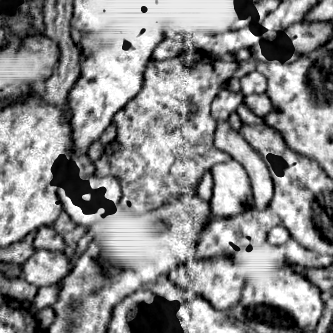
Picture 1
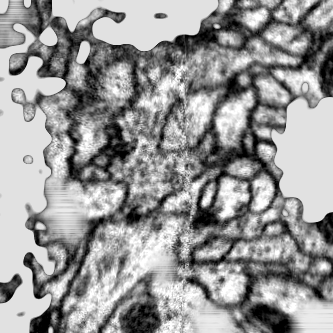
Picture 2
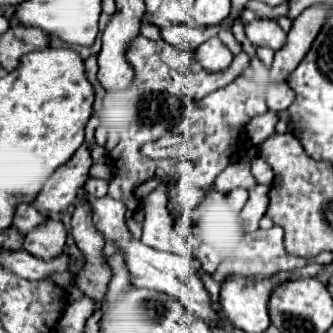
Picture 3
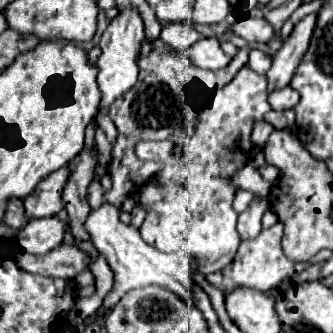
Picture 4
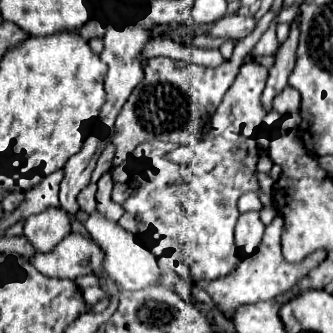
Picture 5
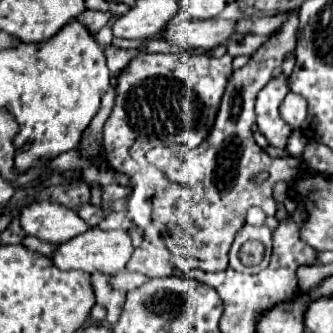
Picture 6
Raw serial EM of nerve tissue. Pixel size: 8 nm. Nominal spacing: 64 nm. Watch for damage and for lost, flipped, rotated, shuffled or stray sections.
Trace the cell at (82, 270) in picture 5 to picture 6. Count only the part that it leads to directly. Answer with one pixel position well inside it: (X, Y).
(98, 251)

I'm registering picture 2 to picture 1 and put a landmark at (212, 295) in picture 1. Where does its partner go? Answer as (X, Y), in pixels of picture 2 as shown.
(208, 284)

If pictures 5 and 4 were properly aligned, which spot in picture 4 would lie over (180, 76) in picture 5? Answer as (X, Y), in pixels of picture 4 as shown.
(175, 73)

